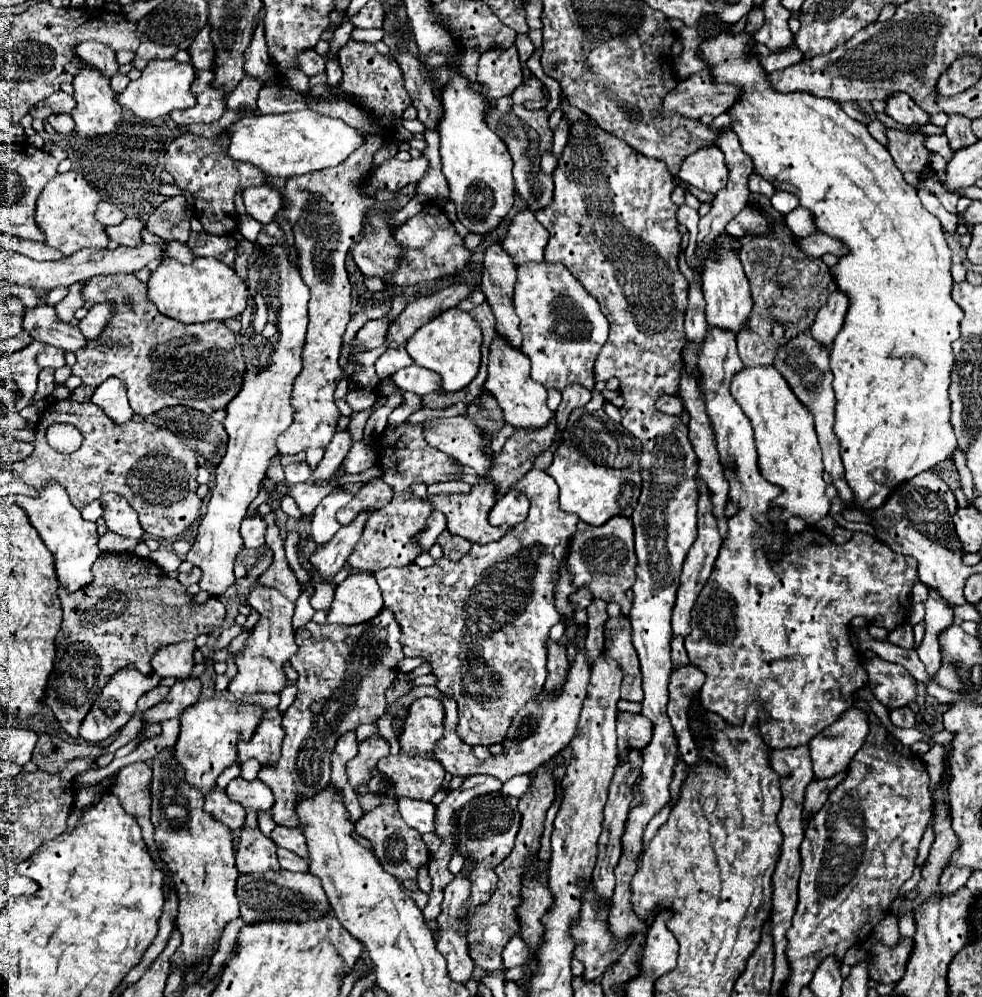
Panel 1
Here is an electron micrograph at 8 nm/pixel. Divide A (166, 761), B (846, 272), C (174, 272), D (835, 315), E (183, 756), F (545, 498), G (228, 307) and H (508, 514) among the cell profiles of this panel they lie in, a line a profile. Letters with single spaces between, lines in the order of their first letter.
A
B
C G
D
E
F
H

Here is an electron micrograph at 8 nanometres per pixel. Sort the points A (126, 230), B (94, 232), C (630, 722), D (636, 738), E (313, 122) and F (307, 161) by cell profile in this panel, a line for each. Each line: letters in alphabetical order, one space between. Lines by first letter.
A
B
C D
E F

